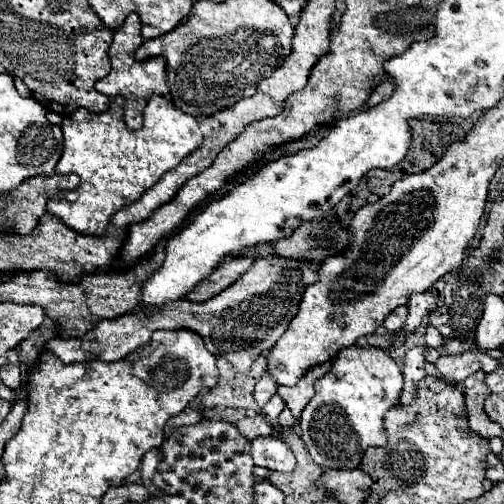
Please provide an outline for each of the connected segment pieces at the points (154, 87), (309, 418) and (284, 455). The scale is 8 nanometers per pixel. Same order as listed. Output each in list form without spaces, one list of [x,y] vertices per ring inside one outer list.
[[[130,14],[126,18],[126,22],[114,30],[114,42],[110,46],[110,62],[112,62],[112,70],[106,78],[98,80],[94,84],[94,88],[100,92],[100,94],[106,94],[110,98],[116,98],[116,96],[122,96],[124,98],[124,122],[130,130],[138,130],[144,122],[142,114],[144,114],[144,106],[148,102],[148,98],[152,94],[168,94],[168,78],[166,77],[166,59],[162,56],[152,58],[147,61],[134,60],[134,54],[136,50],[140,48],[140,44],[144,42],[142,34],[140,34],[140,28],[142,28],[142,22],[140,22],[140,16],[138,14]]]
[[[350,346],[332,360],[330,370],[314,382],[314,398],[300,416],[300,438],[322,468],[358,468],[368,446],[384,446],[384,414],[402,392],[402,372],[382,348]]]
[[[274,434],[252,440],[252,458],[256,466],[278,472],[292,472],[296,466],[296,458],[288,444]]]

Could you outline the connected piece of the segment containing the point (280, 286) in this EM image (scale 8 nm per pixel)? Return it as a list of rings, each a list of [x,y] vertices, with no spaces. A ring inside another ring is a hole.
[[[254,260],[254,264],[226,290],[206,302],[178,300],[176,304],[164,304],[162,310],[136,310],[120,318],[102,320],[94,330],[86,332],[82,338],[54,338],[46,344],[62,362],[88,362],[104,360],[116,362],[134,352],[136,348],[148,344],[154,330],[192,330],[202,336],[204,346],[214,356],[224,356],[238,372],[250,372],[250,364],[260,356],[268,354],[278,338],[286,332],[290,320],[298,312],[298,304],[306,286],[318,280],[318,264],[292,264],[292,260]]]

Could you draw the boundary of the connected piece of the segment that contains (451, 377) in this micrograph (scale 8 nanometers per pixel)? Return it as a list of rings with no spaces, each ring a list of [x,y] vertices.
[[[466,350],[458,356],[448,356],[446,354],[446,356],[440,356],[438,362],[436,362],[436,368],[442,374],[442,380],[448,382],[448,384],[450,382],[452,384],[454,382],[464,382],[470,374],[474,374],[478,370],[488,370],[488,374],[490,374],[490,372],[498,370],[498,366],[500,366],[498,360],[494,360],[492,356],[482,354],[478,350]]]

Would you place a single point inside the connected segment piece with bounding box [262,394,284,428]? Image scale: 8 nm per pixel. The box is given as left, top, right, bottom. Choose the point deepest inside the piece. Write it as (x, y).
(274, 406)

